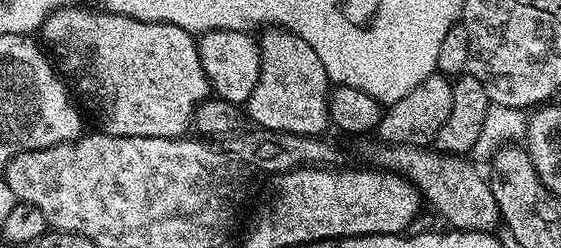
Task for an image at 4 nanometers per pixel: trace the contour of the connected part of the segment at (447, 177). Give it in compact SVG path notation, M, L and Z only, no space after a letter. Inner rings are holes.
M371 137L358 140L359 155L364 164L377 169L394 171L419 188L420 196L431 202L431 207L444 219L448 228L456 231L489 231L494 232L501 223L497 201L491 192L490 182L474 167L470 158L461 155L444 155L441 151L426 147L393 145L376 141Z

